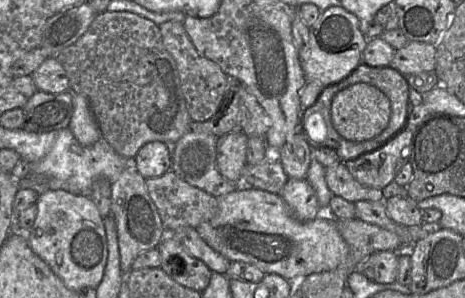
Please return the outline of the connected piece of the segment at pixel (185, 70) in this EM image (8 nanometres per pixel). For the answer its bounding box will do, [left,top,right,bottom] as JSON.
[159,21,231,122]

